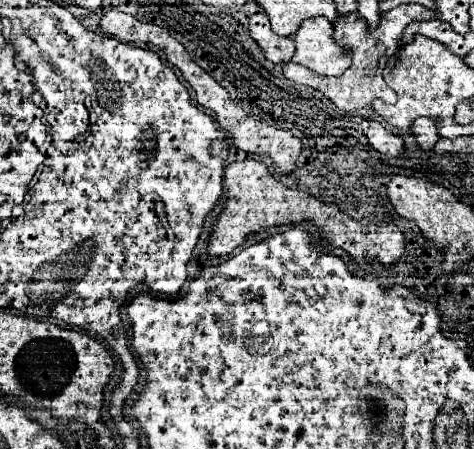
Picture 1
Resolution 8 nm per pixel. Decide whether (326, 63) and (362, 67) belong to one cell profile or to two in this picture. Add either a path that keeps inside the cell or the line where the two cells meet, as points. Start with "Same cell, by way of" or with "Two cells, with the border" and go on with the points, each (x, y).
Two cells, with the border (292, 61), (312, 70), (316, 75), (342, 77), (351, 67), (352, 52), (334, 39), (334, 25)

